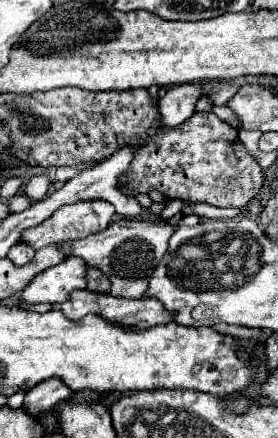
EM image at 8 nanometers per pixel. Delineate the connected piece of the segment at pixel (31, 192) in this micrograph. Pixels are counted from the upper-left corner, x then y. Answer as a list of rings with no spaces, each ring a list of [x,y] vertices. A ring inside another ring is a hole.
[[[46,173],[34,175],[34,177],[24,185],[24,195],[26,195],[28,199],[32,199],[32,201],[40,201],[40,199],[46,197],[50,183],[52,183],[52,181],[50,181],[50,177],[48,177]]]

